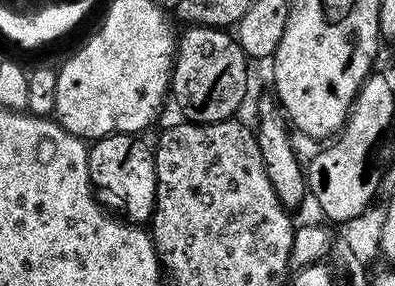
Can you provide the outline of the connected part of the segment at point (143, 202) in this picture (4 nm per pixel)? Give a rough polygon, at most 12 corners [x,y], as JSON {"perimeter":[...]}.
{"perimeter":[[133,133],[89,147],[100,202],[138,225],[157,203],[154,148]]}

